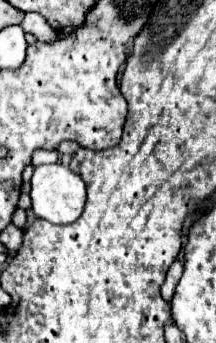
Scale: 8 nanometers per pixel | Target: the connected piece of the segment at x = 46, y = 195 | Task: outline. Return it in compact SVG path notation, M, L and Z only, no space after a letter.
M59 162L37 166L31 178L31 200L33 200L33 212L37 218L49 220L53 224L71 224L83 212L83 206L87 200L85 182L79 174L75 174L73 170L69 170Z

